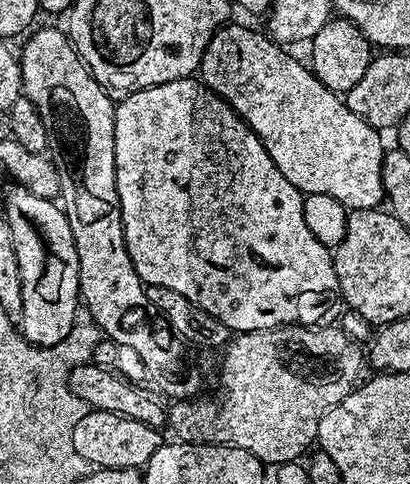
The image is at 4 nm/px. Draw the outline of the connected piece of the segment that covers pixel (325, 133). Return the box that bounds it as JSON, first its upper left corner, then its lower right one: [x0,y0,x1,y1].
[198,22,386,210]

